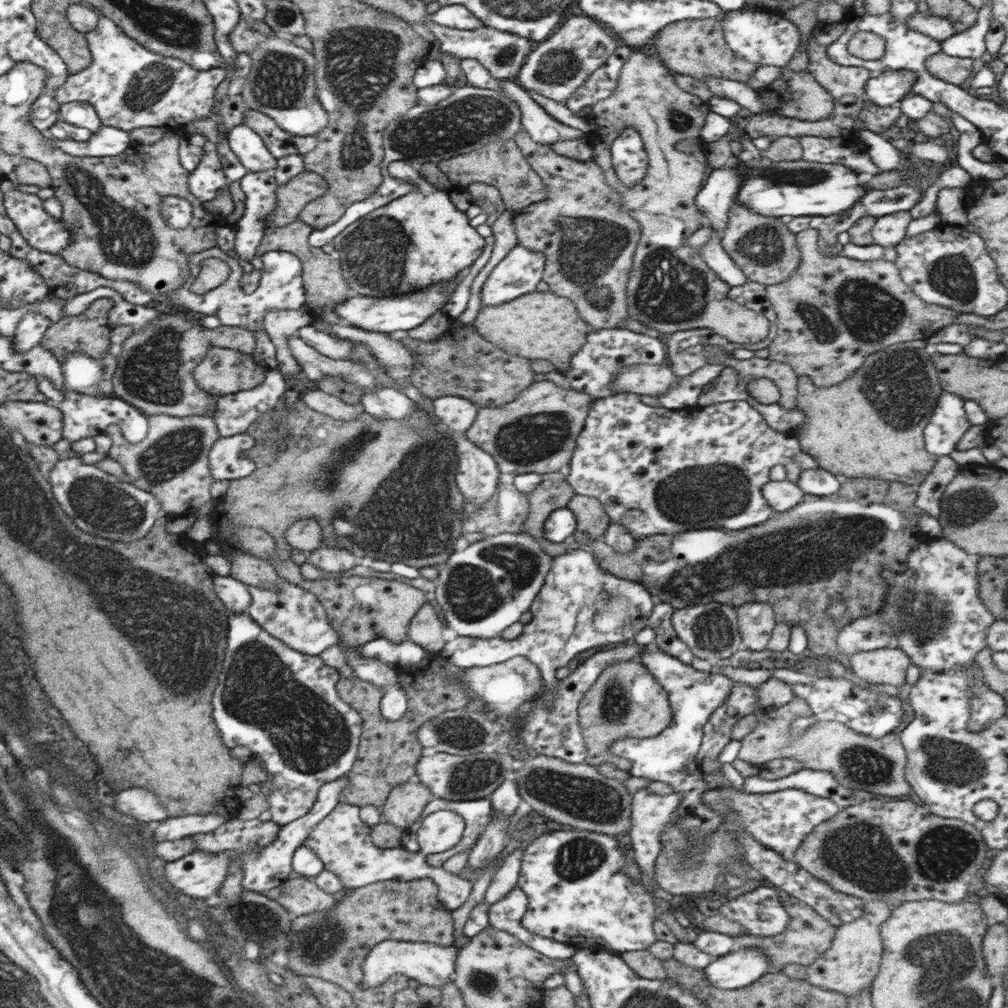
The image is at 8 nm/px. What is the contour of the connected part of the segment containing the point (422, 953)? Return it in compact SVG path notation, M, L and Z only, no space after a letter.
M384 940L374 945L362 961L364 986L375 987L392 975L404 975L408 979L417 980L420 985L442 988L448 981L453 980L458 952L459 947L456 943L452 946L438 946L424 942Z

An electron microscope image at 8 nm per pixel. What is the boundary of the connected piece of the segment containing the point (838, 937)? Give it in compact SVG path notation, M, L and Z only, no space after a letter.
M886 899L867 901L860 918L837 927L830 948L807 966L805 978L808 985L836 991L847 997L858 996L864 988L871 987L883 956L883 942L879 926L890 916L892 909L893 906Z

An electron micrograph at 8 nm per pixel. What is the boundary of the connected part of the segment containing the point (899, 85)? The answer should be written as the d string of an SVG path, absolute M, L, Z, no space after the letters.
M888 70L872 75L866 81L865 94L877 107L892 107L892 104L911 94L916 81L916 72L912 70Z

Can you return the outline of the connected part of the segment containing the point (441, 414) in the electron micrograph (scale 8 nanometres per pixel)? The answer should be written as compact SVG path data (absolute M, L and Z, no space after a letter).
M442 396L434 399L433 412L439 422L452 432L464 434L472 426L480 407L458 396Z

